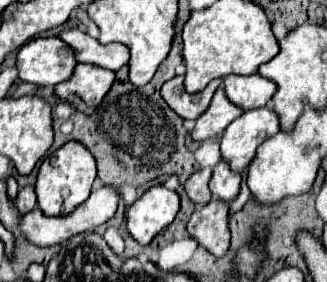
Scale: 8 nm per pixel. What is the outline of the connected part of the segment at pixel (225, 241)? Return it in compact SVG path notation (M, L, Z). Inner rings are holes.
M210 200L202 210L196 210L188 220L188 232L214 256L224 256L230 248L228 204Z

